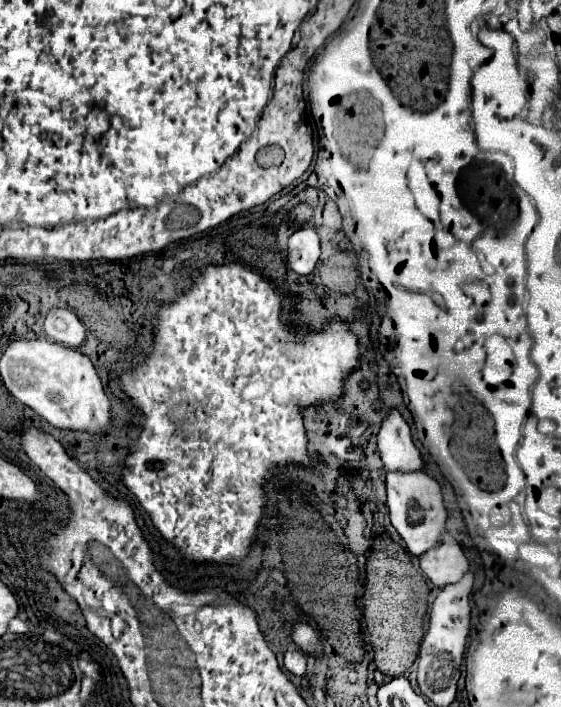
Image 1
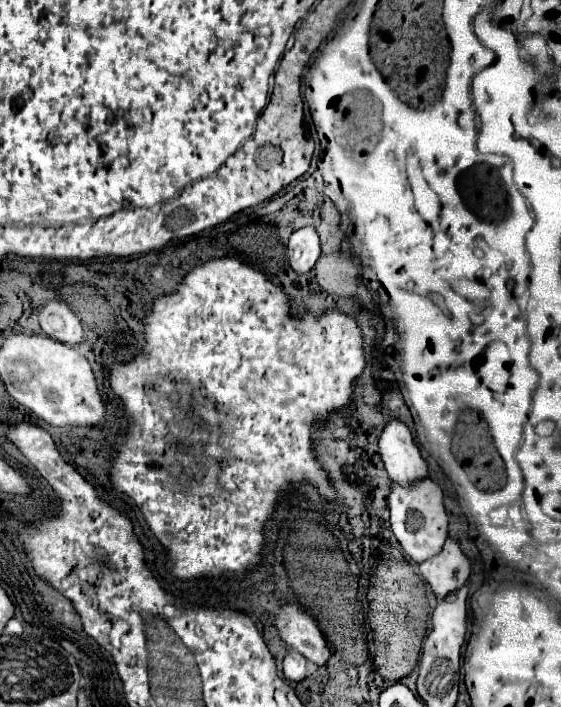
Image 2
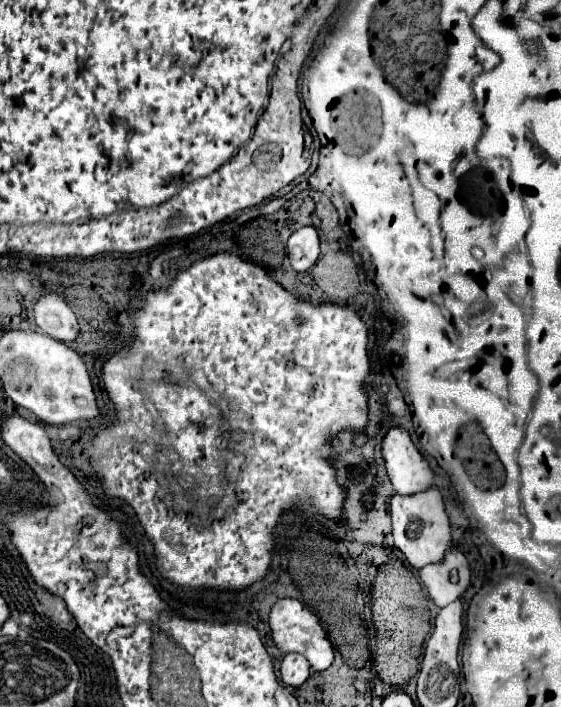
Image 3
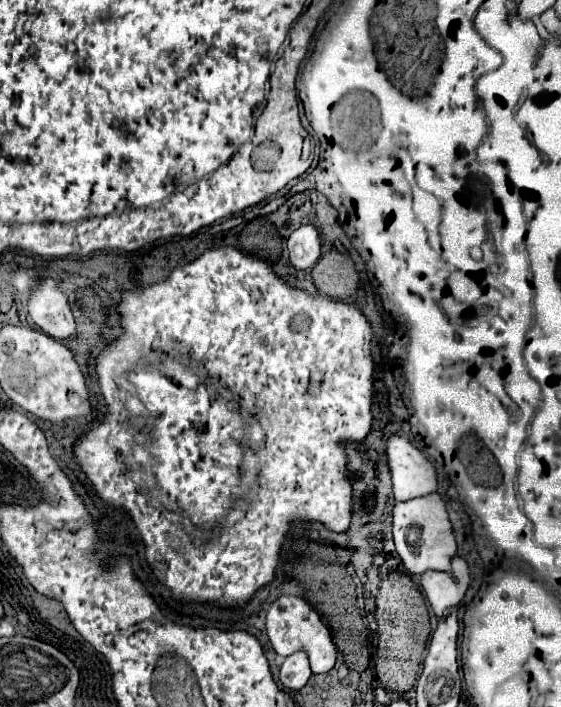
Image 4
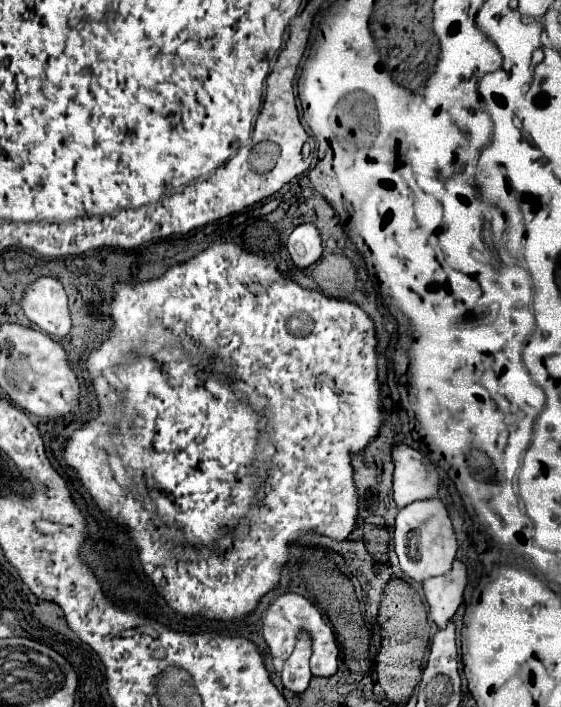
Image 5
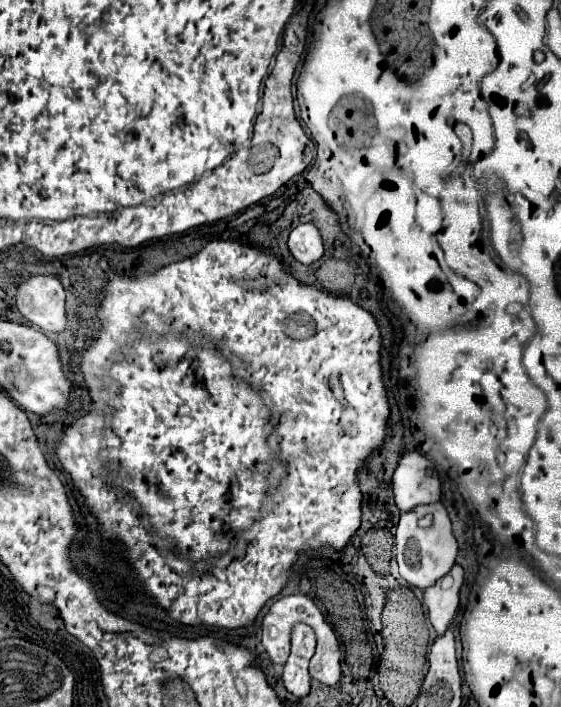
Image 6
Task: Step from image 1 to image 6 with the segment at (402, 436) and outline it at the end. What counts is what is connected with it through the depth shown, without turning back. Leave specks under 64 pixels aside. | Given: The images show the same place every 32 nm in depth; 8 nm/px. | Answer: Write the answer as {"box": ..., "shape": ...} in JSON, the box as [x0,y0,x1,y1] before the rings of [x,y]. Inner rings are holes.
{"box":[392,452,442,512],"shape":[[[408,452],[400,458],[392,488],[400,512],[410,512],[420,504],[436,504],[442,500],[442,482],[434,462],[416,452]]]}

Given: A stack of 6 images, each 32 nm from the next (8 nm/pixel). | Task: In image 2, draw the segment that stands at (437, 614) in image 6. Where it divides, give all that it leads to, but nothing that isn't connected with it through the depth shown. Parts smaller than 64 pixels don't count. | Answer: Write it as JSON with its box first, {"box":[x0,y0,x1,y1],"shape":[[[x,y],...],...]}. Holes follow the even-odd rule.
{"box":[418,538,470,600],"shape":[[[454,538],[448,540],[436,560],[426,560],[418,570],[436,600],[454,598],[470,578],[470,562]]]}

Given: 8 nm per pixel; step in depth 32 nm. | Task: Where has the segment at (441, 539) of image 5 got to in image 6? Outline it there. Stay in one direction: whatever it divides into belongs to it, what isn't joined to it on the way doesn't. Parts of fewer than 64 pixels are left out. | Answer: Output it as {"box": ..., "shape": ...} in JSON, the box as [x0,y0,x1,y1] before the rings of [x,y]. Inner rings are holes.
{"box":[396,504,458,596],"shape":[[[438,504],[436,508],[416,508],[416,512],[400,516],[400,524],[396,530],[396,560],[400,576],[404,578],[410,590],[420,592],[422,596],[440,576],[446,576],[452,570],[452,566],[456,564],[456,554],[458,554],[456,538],[452,534],[452,524],[442,504]],[[424,512],[432,512],[434,516],[432,528],[426,530],[418,528],[418,520],[420,516],[424,516]]]}

